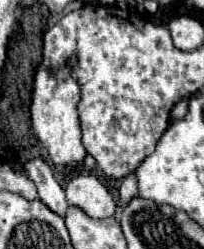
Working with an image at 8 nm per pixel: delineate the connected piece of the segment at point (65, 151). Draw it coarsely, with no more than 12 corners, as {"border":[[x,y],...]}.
{"border":[[74,61],[40,67],[32,131],[54,165],[84,169]]}

